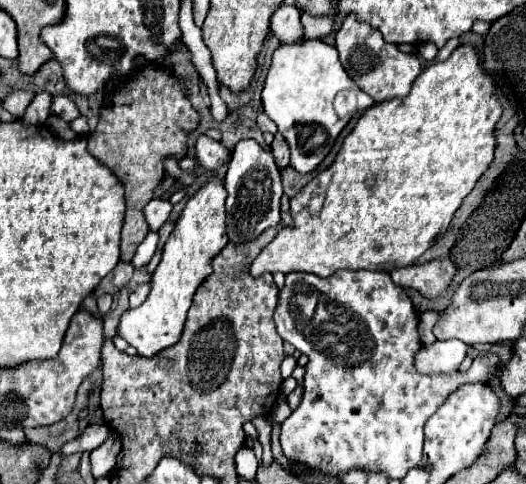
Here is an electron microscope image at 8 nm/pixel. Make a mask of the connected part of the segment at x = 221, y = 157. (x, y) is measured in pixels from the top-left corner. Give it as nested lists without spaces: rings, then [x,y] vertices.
[[[200,136],[196,142],[196,160],[206,170],[218,170],[222,164],[230,160],[230,154],[232,154],[230,148],[208,136]]]

